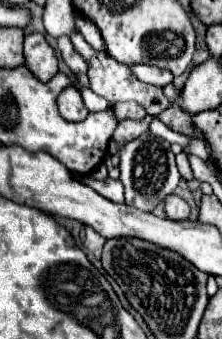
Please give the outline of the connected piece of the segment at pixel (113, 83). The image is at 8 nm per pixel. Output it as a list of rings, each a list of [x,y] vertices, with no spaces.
[[[72,32],[72,34],[70,34],[70,40],[72,40],[74,48],[76,48],[76,50],[86,58],[86,62],[88,62],[88,78],[90,78],[90,88],[92,88],[92,92],[96,92],[98,96],[104,96],[110,104],[134,100],[134,102],[142,104],[150,116],[158,116],[162,110],[166,110],[166,108],[172,104],[172,102],[164,96],[164,92],[162,92],[160,86],[150,86],[150,84],[140,82],[140,80],[132,74],[130,66],[120,64],[116,58],[112,58],[110,54],[106,54],[106,52],[102,52],[102,50],[94,50],[94,48],[82,38],[80,32]]]

